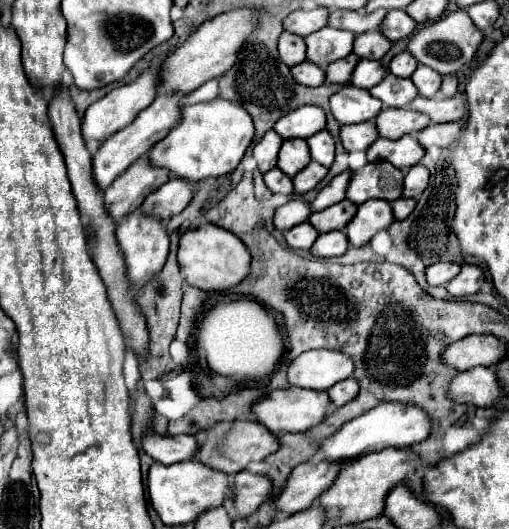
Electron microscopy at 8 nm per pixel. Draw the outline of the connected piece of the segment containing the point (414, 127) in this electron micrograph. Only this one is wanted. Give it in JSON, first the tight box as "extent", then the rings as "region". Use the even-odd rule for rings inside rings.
{"extent":[376,108,430,140],"region":[[[390,108],[390,110],[382,110],[376,116],[378,134],[388,140],[398,140],[404,134],[420,132],[428,124],[430,124],[428,116],[416,110],[408,110],[408,108]]]}

